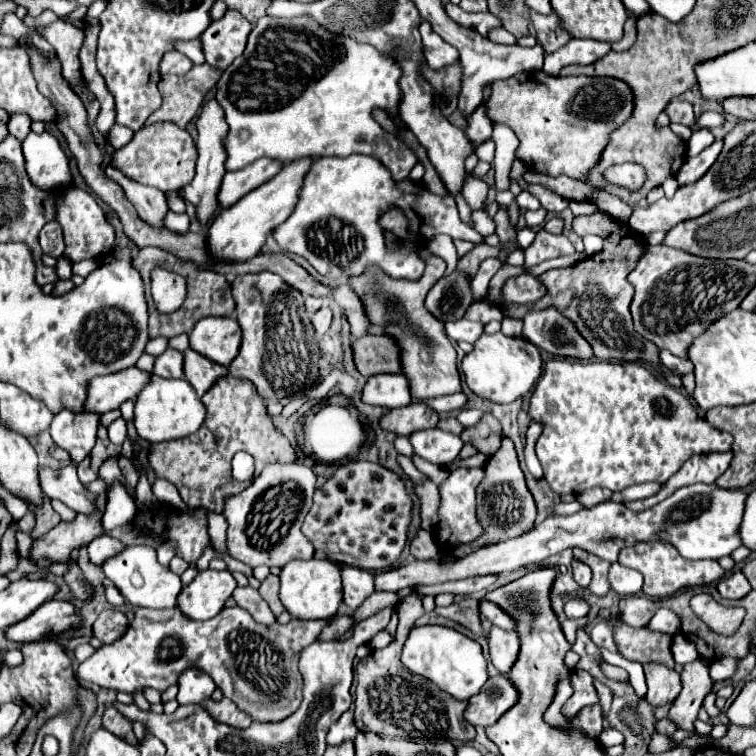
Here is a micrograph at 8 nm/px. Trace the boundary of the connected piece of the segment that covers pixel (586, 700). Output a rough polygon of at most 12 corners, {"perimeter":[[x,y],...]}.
{"perimeter":[[589,672],[571,676],[573,696],[563,706],[565,716],[599,702]]}

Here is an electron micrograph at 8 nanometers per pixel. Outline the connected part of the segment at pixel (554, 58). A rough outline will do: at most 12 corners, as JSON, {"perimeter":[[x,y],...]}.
{"perimeter":[[573,38],[545,56],[543,72],[557,76],[567,64],[593,64],[609,42]]}

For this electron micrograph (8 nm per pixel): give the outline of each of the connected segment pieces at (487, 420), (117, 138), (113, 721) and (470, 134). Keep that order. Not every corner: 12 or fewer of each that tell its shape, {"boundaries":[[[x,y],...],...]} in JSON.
{"boundaries":[[[485,414],[477,426],[465,428],[463,442],[483,454],[499,450],[501,422]],[[113,126],[107,140],[115,150],[123,148],[133,132],[125,126]],[[115,708],[103,712],[103,728],[139,746],[133,724]],[[487,100],[469,116],[467,138],[479,146],[491,138],[493,122],[487,116]]]}

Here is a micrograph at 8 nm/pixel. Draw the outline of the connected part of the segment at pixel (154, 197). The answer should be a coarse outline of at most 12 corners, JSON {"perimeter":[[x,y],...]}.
{"perimeter":[[113,166],[105,174],[151,228],[163,230],[169,204],[163,192],[125,178]]}

